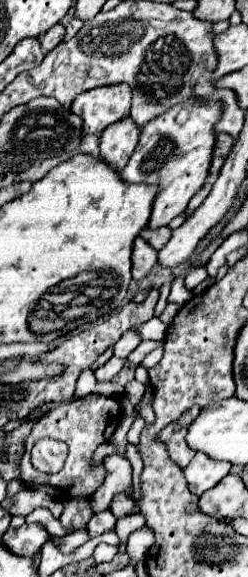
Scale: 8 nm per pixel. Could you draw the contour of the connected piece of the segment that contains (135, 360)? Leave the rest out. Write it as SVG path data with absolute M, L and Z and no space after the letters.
M144 340L144 342L142 342L142 344L140 344L140 346L138 346L130 356L128 356L128 360L130 360L132 364L136 364L136 366L138 366L138 364L140 364L140 362L142 362L142 360L144 360L144 358L154 350L154 348L161 347L162 345L163 341L150 342L150 340Z

